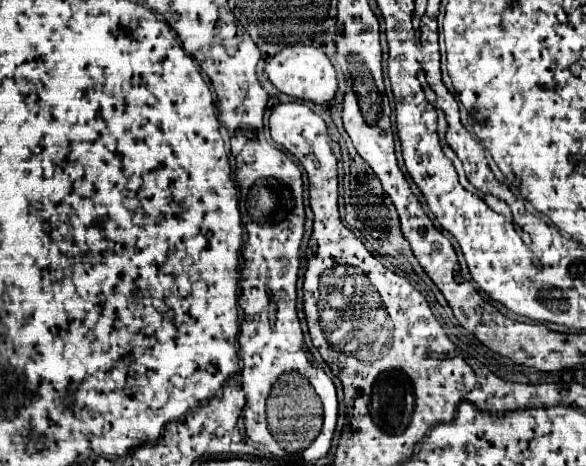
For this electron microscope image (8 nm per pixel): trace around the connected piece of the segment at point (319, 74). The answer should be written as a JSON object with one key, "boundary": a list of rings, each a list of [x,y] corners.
{"boundary":[[[297,44],[296,57],[293,54],[293,46],[283,48],[281,52],[277,52],[267,64],[265,64],[265,74],[271,80],[271,84],[281,90],[287,96],[299,98],[299,100],[311,100],[315,104],[323,104],[329,102],[335,92],[337,92],[337,76],[335,76],[335,68],[329,62],[329,58],[325,56],[322,50],[317,50],[314,46]]]}

